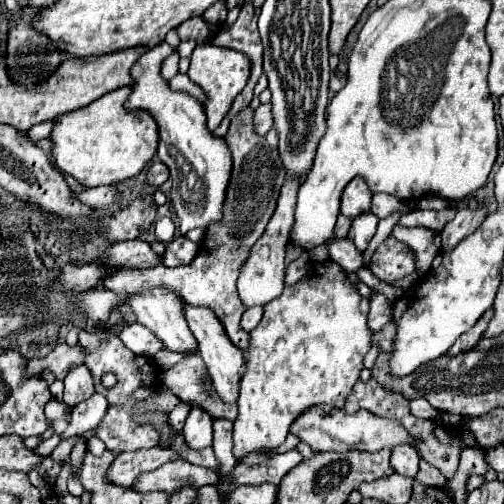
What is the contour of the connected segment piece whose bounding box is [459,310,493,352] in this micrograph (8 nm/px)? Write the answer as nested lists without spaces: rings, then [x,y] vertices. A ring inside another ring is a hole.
[[[487,310],[479,320],[477,320],[477,324],[471,328],[471,330],[467,330],[459,340],[461,340],[461,352],[467,352],[467,350],[471,350],[477,342],[479,342],[479,338],[481,338],[481,334],[483,334],[483,330],[487,328],[487,324],[489,324],[489,320],[493,318],[493,310]]]

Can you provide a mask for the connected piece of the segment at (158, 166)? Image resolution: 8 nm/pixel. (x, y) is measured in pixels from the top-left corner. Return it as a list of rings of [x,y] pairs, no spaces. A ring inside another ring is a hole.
[[[153,160],[153,164],[147,170],[147,182],[153,186],[161,186],[167,178],[169,178],[169,168],[163,162]]]

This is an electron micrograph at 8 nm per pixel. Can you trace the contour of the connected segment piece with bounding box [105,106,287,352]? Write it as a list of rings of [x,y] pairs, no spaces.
[[[249,106],[243,108],[243,112],[239,112],[239,116],[231,120],[231,126],[223,136],[233,156],[233,170],[245,170],[245,174],[235,174],[231,170],[227,200],[223,202],[223,220],[219,224],[207,226],[205,238],[199,244],[199,254],[185,266],[165,268],[163,264],[157,264],[157,268],[145,268],[145,270],[121,268],[105,278],[105,288],[119,294],[121,292],[135,294],[151,288],[167,288],[177,296],[181,296],[187,304],[209,306],[221,320],[231,342],[243,352],[249,348],[249,334],[243,332],[239,324],[245,312],[245,306],[237,294],[239,268],[243,266],[243,260],[247,260],[255,240],[259,240],[259,236],[265,232],[267,222],[275,212],[275,204],[287,176],[287,172],[283,172],[283,162],[279,160],[279,150],[271,148],[265,142],[265,138],[255,132],[253,112],[255,110]]]

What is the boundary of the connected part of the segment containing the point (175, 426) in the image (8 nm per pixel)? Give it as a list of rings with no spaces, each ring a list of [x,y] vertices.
[[[179,404],[171,414],[169,414],[169,422],[171,422],[171,432],[181,432],[183,430],[183,424],[185,424],[185,418],[189,414],[189,406],[187,404]]]

